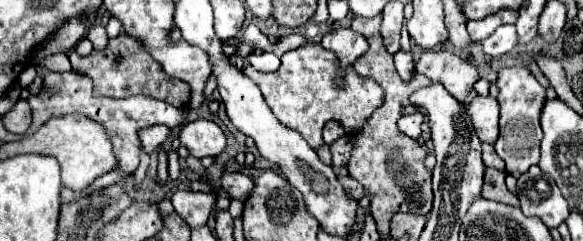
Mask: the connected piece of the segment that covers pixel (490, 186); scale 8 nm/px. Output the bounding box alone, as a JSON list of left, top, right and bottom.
[481,168,519,206]

